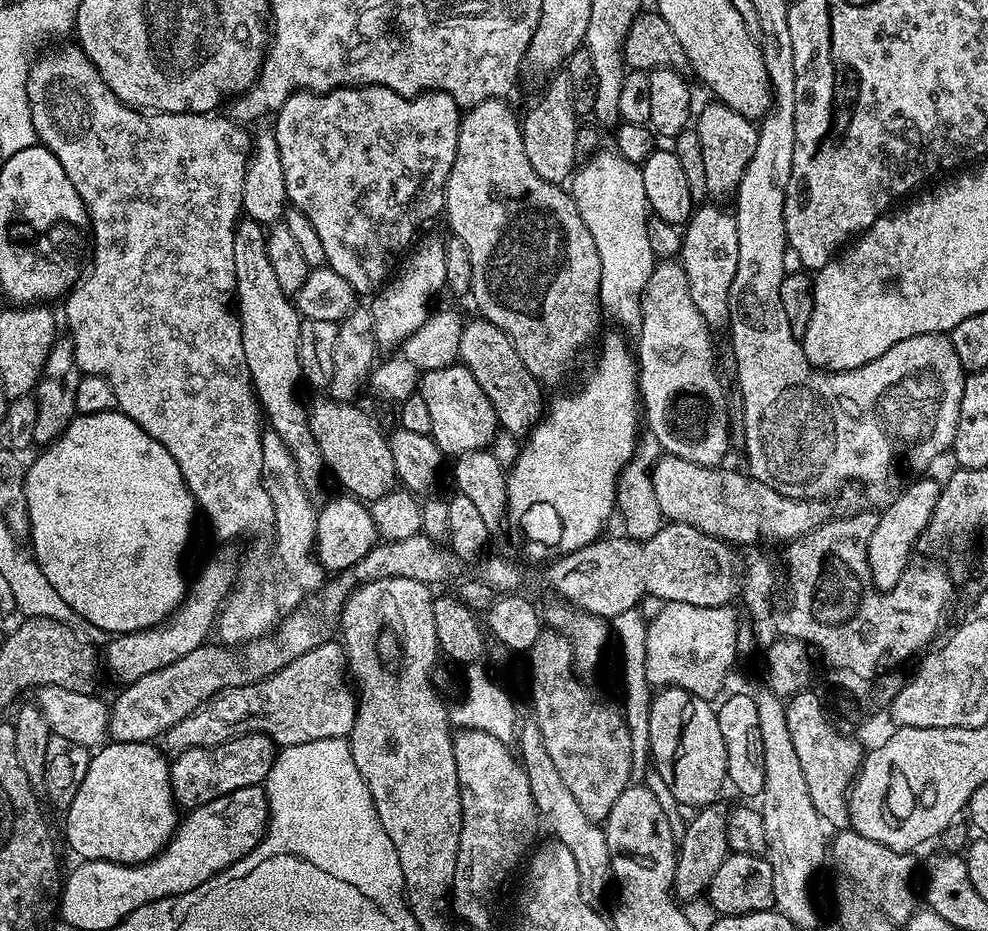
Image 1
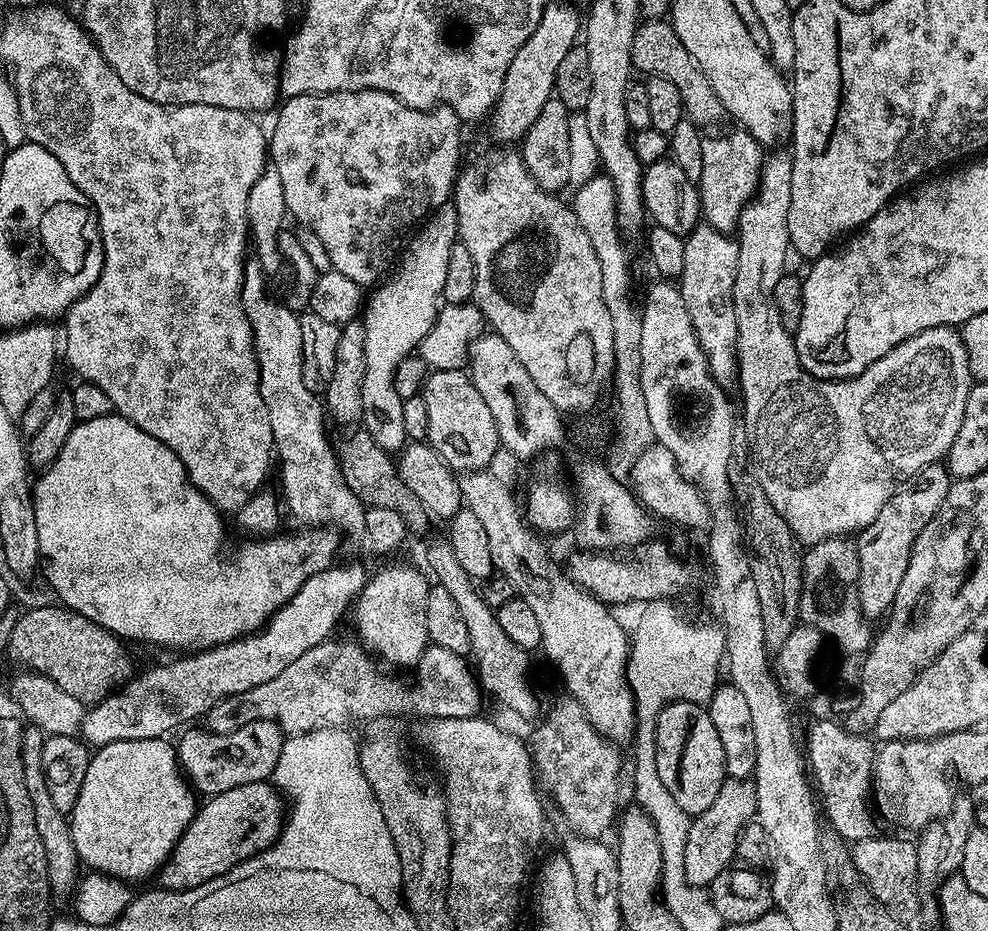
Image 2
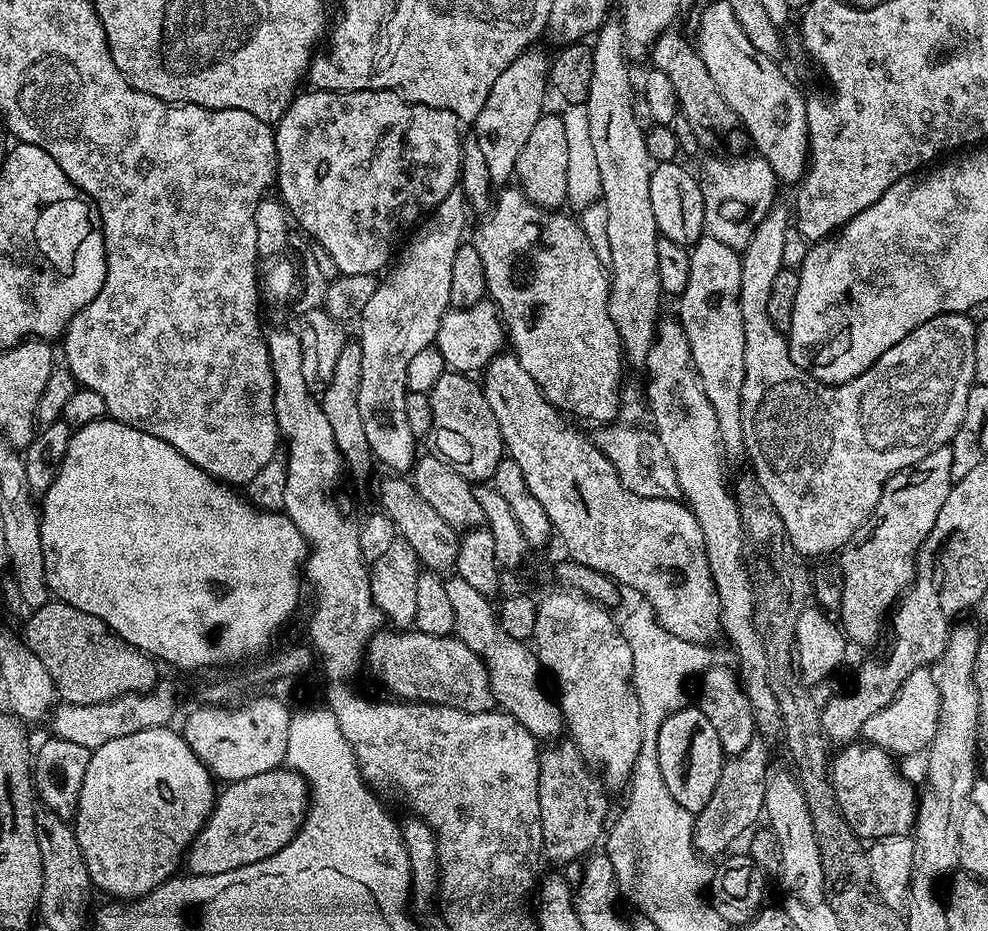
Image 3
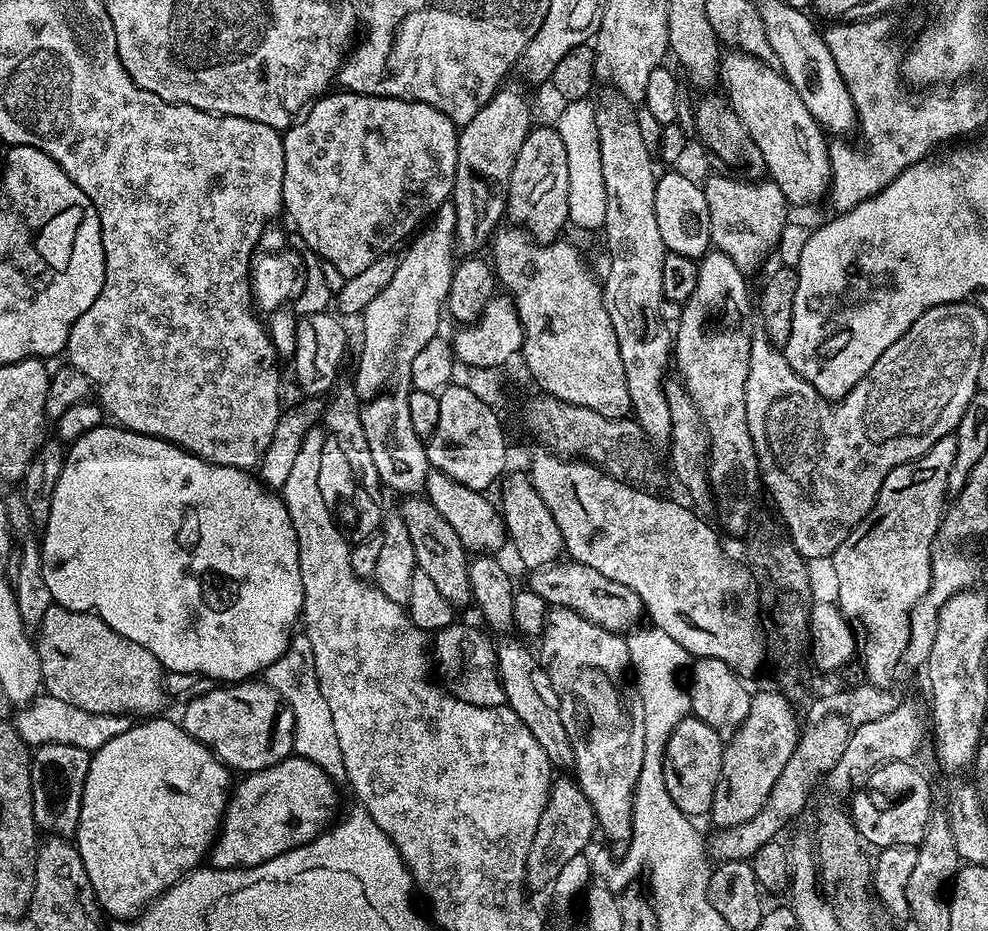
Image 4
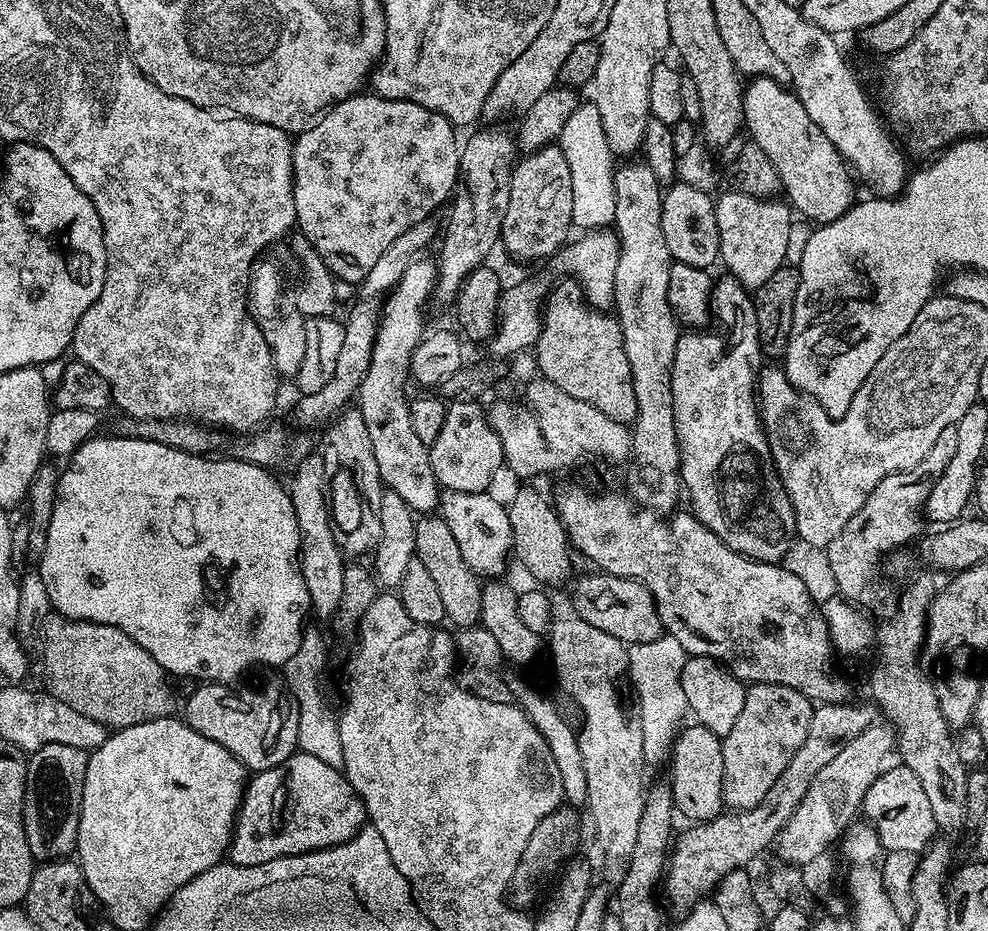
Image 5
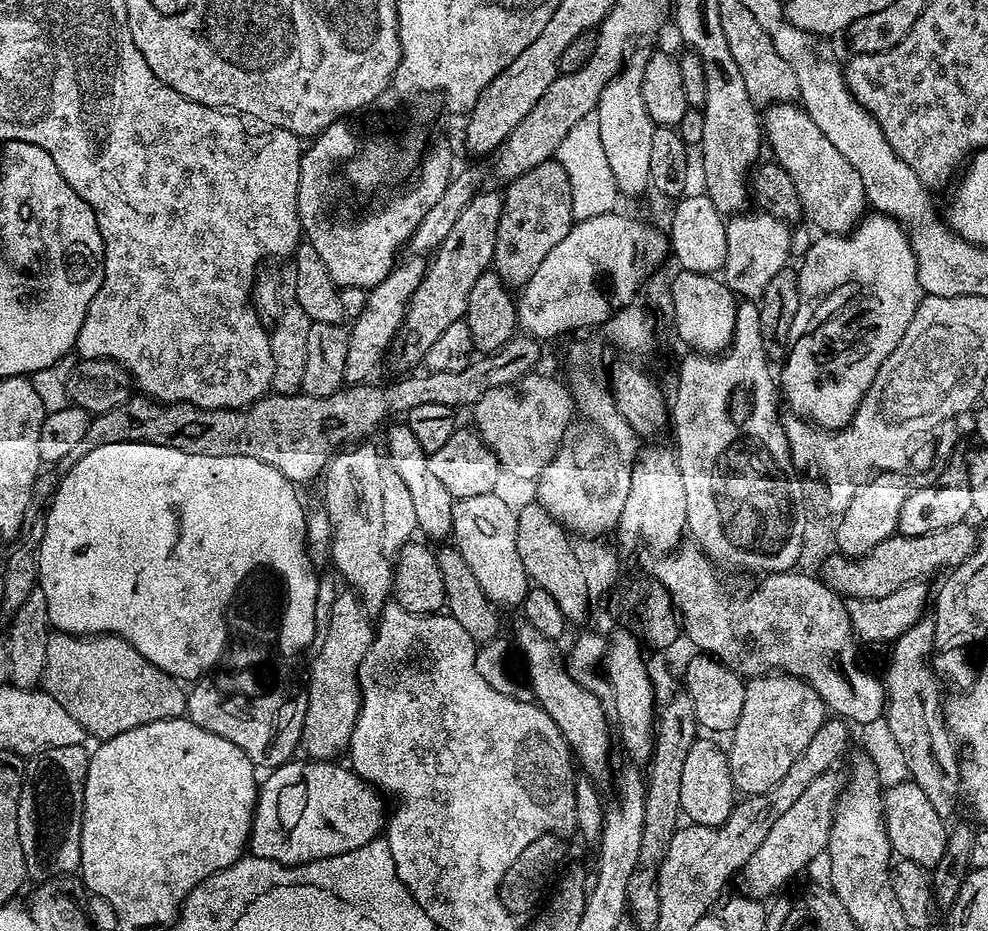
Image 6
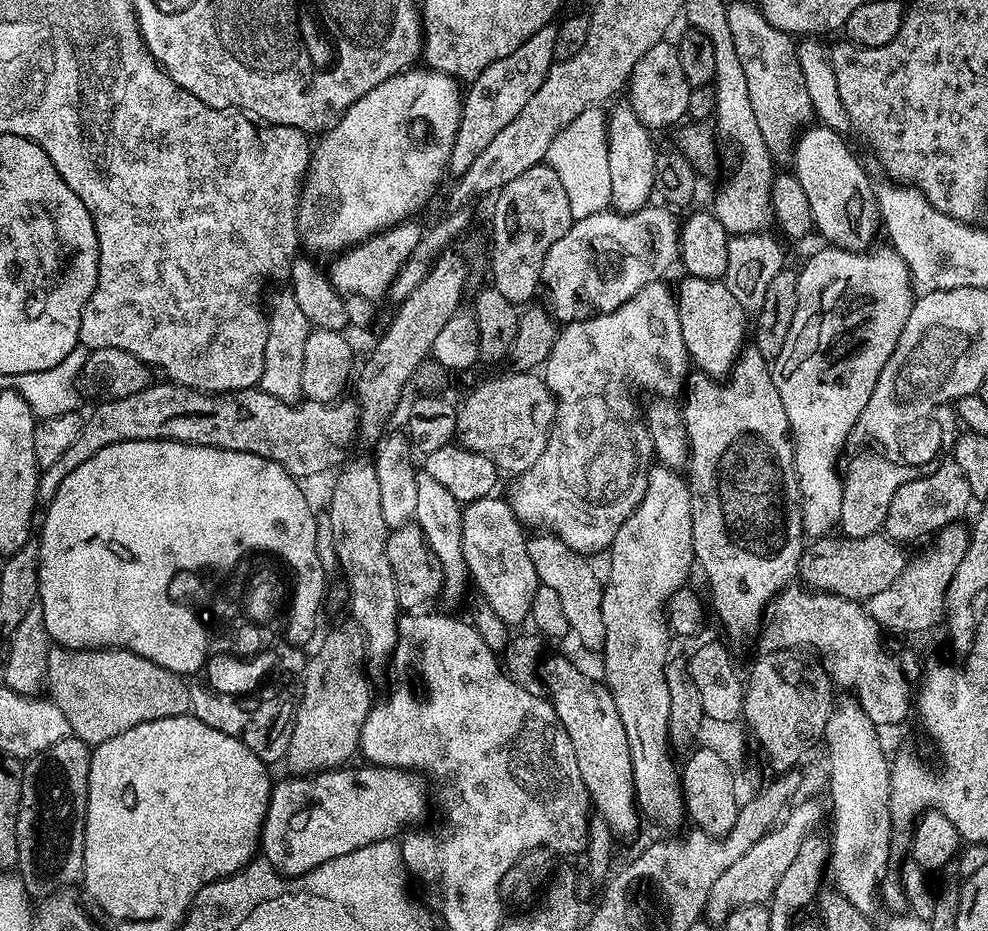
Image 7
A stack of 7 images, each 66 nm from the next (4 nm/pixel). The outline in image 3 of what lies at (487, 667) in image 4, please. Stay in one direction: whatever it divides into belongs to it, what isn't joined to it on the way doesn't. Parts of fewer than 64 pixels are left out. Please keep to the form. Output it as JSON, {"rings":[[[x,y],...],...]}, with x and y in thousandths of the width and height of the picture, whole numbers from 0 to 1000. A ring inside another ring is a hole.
{"rings":[[[386,675],[376,683],[376,690],[369,696],[369,714],[382,730],[394,742],[394,747],[411,754],[432,755],[455,758],[469,765],[496,765],[503,759],[500,745],[497,744],[496,728],[489,707],[462,682],[438,683],[420,677],[403,678]]]}

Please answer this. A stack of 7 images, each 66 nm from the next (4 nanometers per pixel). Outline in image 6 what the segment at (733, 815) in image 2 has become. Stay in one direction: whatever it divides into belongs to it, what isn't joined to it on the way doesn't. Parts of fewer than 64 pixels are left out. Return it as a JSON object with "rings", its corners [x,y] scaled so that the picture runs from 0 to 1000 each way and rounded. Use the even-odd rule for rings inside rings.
{"rings":[[[787,721],[760,727],[755,735],[755,754],[751,754],[751,771],[739,787],[741,800],[735,803],[741,845],[746,852],[766,855],[791,840],[796,827],[808,818],[835,772],[832,750],[815,730]]]}

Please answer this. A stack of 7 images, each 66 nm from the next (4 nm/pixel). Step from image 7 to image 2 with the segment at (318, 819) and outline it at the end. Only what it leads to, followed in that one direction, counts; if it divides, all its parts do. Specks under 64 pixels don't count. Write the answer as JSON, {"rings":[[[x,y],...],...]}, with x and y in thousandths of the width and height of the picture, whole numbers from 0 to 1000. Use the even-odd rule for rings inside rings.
{"rings":[[[271,838],[237,844],[237,849],[210,856],[161,938],[161,948],[167,955],[183,958],[237,934],[246,924],[268,915],[283,899],[288,880],[288,856]]]}

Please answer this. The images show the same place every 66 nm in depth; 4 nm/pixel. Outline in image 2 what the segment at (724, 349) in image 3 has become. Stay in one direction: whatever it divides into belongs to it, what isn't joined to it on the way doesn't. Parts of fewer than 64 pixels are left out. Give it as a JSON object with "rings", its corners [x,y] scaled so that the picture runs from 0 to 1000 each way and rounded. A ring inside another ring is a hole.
{"rings":[[[712,238],[692,259],[694,273],[690,277],[690,294],[686,308],[690,324],[698,336],[702,359],[715,380],[719,402],[730,417],[740,418],[747,408],[745,368],[747,367],[747,342],[743,342],[743,299],[747,294],[748,257],[736,249],[729,249]]]}

